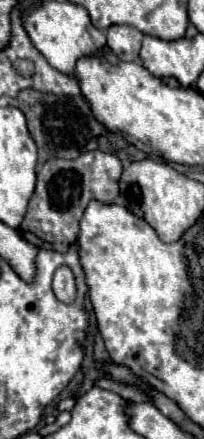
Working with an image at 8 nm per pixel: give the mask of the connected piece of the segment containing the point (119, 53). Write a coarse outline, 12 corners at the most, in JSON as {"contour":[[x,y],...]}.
{"contour":[[111,26],[107,46],[125,62],[139,58],[143,34]]}

